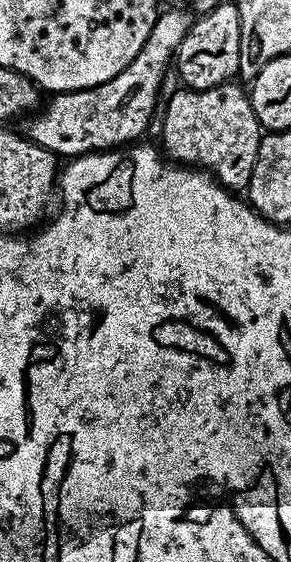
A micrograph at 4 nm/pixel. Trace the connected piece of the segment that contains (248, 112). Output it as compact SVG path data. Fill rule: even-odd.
M235 80L223 82L209 90L179 88L165 106L166 102L161 110L162 153L172 163L194 164L227 191L246 191L249 176L253 176L253 164L257 160L261 137L261 127L253 112L250 93Z

